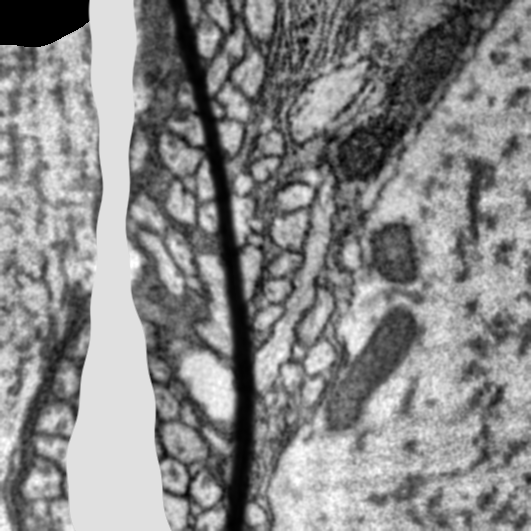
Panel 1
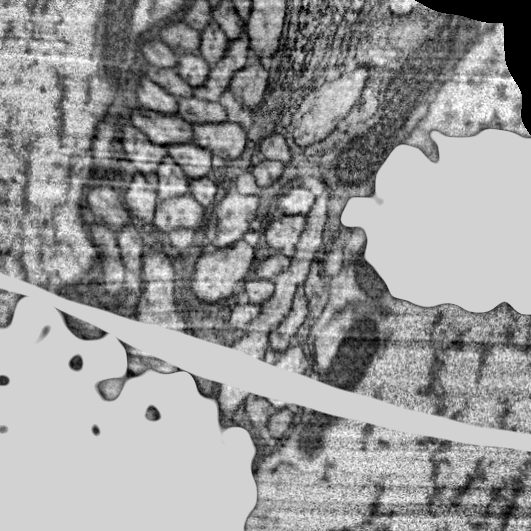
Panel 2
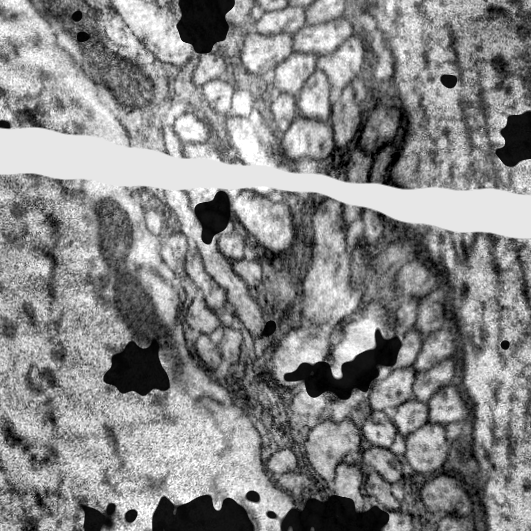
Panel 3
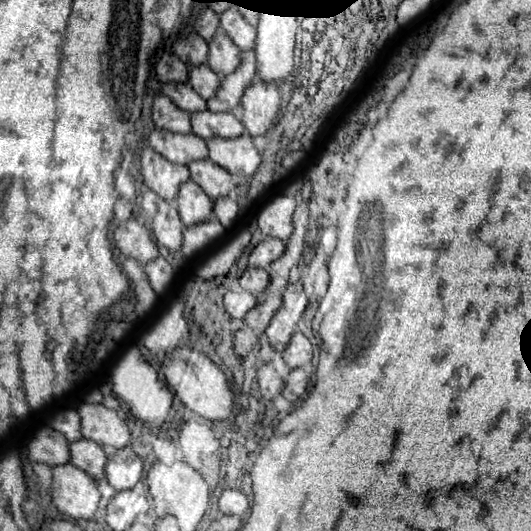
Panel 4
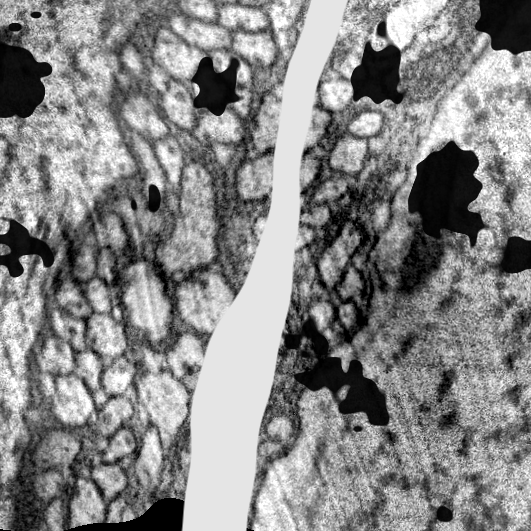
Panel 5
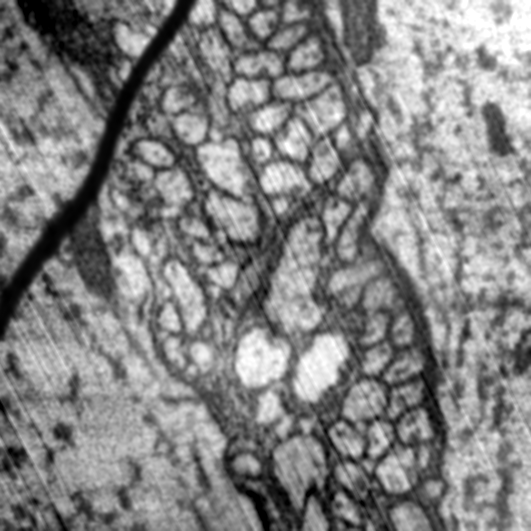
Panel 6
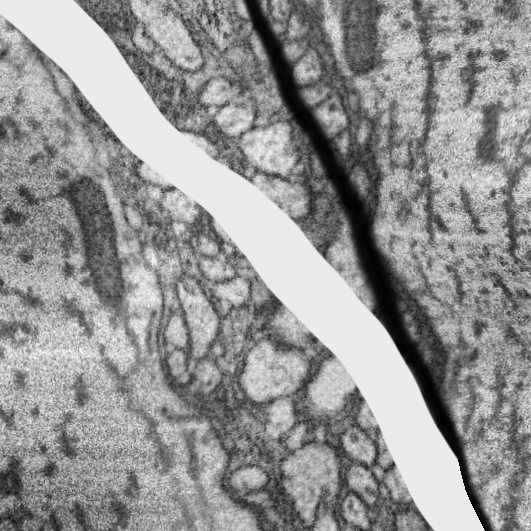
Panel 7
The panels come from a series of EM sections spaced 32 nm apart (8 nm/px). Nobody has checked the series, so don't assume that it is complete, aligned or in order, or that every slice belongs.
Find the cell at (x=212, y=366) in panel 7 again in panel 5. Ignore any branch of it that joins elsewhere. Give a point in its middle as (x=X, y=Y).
(x=321, y=315)

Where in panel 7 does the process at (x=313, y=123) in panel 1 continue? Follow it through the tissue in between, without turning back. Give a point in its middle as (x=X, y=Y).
(x=165, y=30)

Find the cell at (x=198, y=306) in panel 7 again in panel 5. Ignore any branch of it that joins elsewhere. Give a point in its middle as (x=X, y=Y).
(x=335, y=261)

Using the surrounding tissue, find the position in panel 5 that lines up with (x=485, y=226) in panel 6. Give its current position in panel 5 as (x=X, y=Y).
(x=18, y=155)

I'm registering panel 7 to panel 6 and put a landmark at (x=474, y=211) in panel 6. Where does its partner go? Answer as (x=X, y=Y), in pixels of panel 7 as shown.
(x=458, y=220)

